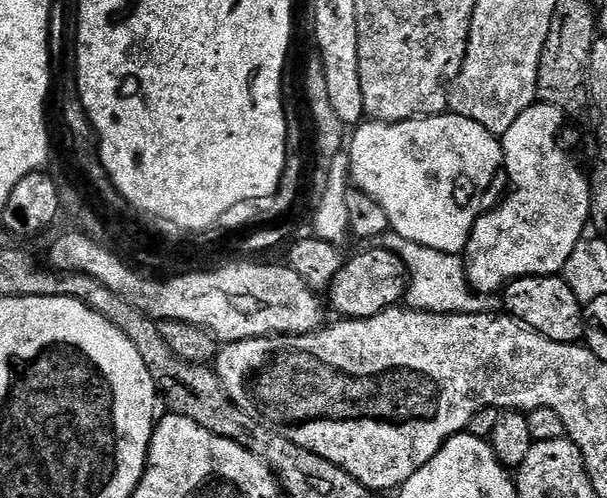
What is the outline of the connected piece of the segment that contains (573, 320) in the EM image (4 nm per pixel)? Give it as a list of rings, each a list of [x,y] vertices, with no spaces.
[[[561,276],[518,277],[504,290],[504,309],[515,321],[522,322],[540,335],[556,343],[573,345],[584,337],[582,310],[584,305],[578,301],[568,283]]]

